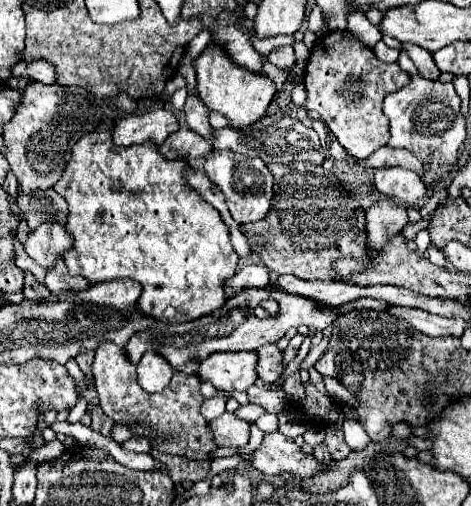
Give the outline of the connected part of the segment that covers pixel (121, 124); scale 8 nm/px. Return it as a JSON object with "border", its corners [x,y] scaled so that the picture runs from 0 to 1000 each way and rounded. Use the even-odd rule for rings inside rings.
{"border":[[[318,215],[297,227],[251,235],[242,247],[242,287],[285,287],[306,279],[348,283],[357,267],[382,255],[382,239],[357,215]]]}

